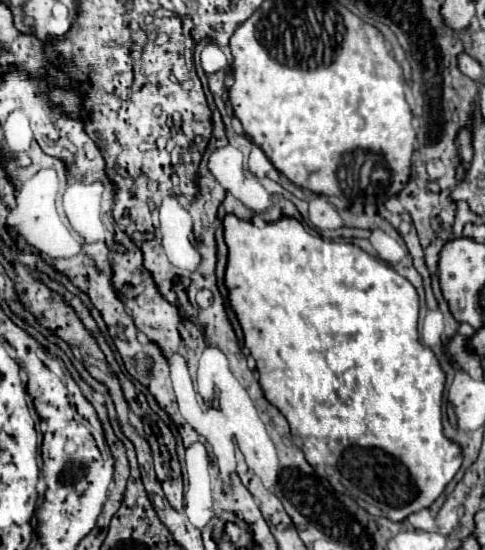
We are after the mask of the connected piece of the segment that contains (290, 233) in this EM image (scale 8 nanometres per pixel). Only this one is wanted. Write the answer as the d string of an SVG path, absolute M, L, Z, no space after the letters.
M225 215L223 219L223 235L227 243L227 267L225 267L225 287L229 287L229 305L243 329L243 345L249 349L251 357L257 361L259 385L271 405L275 405L281 415L287 419L293 437L301 439L301 449L305 453L307 463L315 469L315 473L327 479L335 489L343 485L349 495L371 515L381 515L391 521L405 521L411 513L427 509L445 489L445 485L453 479L457 469L461 467L461 449L457 443L449 441L443 435L441 423L441 399L445 389L445 373L441 371L437 357L433 351L419 341L417 335L417 315L419 315L419 297L415 287L401 277L389 265L383 265L363 249L351 243L337 243L323 239L319 235L311 235L305 227L293 217L279 217L277 221L267 223L265 227L257 227L251 221L243 221L235 215Z

